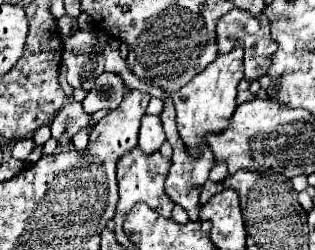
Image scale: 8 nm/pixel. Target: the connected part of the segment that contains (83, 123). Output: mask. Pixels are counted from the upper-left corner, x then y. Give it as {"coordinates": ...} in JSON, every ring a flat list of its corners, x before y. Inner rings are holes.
{"coordinates":[[67,100,65,106,53,116,49,128,51,128,53,138,59,142,65,132,67,132,69,138,73,138,79,130,87,128,91,122,93,122,93,118,91,118,91,114,87,114,83,110,83,104,81,102]]}

